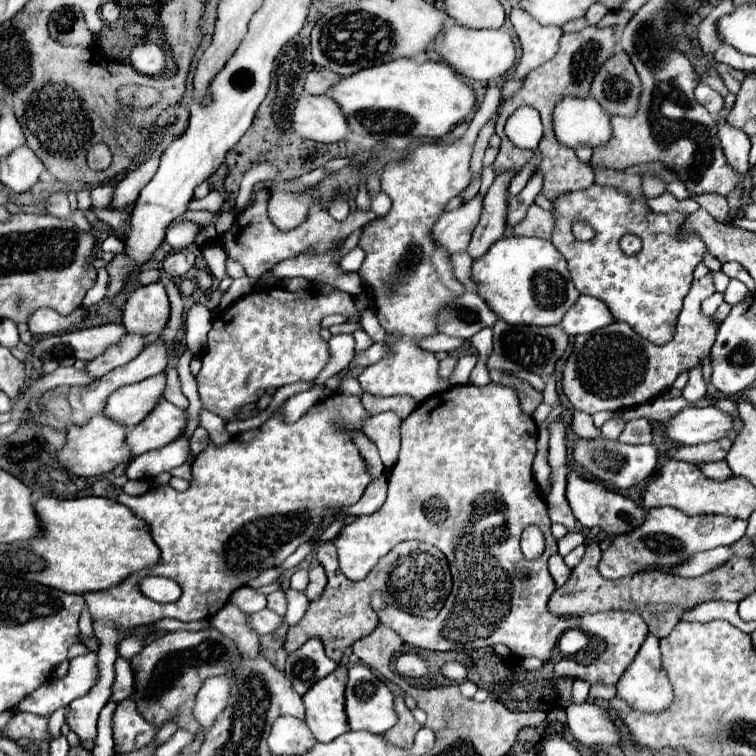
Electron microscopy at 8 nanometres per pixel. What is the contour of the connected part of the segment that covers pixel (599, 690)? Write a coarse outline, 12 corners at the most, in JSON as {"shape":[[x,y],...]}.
{"shape":[[604,685],[590,687],[590,697],[612,699],[616,695],[614,687]]}

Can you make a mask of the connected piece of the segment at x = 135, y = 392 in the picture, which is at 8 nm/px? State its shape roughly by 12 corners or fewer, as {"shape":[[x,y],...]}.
{"shape":[[164,373],[124,385],[102,413],[132,429],[164,393]]}

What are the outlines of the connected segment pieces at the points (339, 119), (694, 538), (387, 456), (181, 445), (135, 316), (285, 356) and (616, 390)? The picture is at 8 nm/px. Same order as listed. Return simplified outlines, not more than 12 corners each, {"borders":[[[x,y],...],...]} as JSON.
{"borders":[[[300,95],[290,121],[302,139],[334,143],[348,133],[326,95]],[[648,509],[616,535],[600,573],[618,579],[648,565],[736,543],[746,521]],[[366,417],[362,433],[376,443],[386,471],[398,459],[402,419]],[[184,429],[166,447],[132,459],[128,479],[152,479],[190,455]],[[160,281],[134,289],[122,325],[160,335],[170,303]],[[264,289],[216,315],[202,405],[244,403],[330,361],[324,315],[354,316],[348,293]],[[712,273],[692,281],[662,347],[626,323],[578,335],[564,365],[574,409],[620,411],[710,355]]]}

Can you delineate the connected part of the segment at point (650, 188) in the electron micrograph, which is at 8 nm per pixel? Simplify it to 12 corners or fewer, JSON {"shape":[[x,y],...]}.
{"shape":[[642,176],[643,193],[656,198],[666,191],[667,183],[661,178]]}

